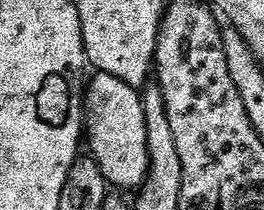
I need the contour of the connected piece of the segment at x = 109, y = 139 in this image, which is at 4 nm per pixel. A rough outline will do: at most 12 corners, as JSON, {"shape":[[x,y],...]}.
{"shape":[[100,73],[83,92],[91,158],[110,188],[149,175],[141,91]]}

